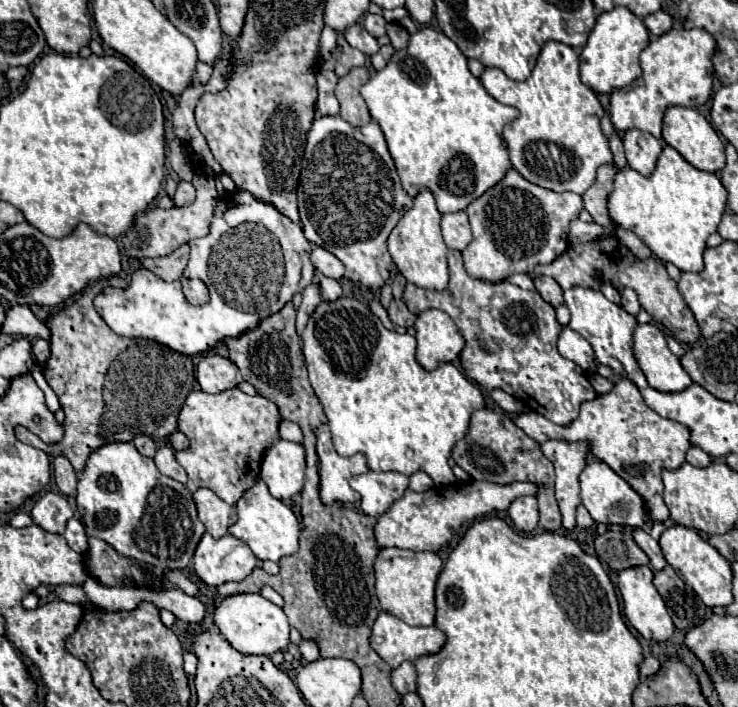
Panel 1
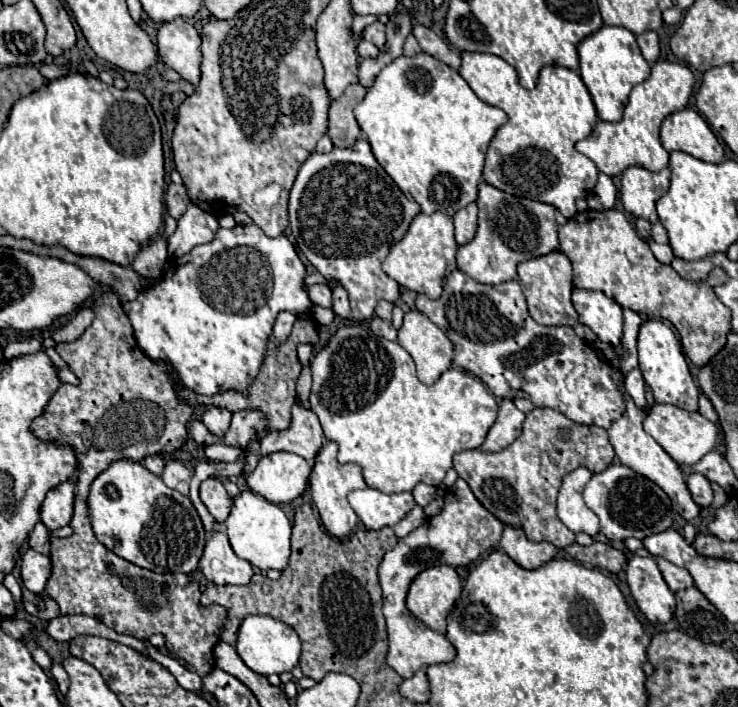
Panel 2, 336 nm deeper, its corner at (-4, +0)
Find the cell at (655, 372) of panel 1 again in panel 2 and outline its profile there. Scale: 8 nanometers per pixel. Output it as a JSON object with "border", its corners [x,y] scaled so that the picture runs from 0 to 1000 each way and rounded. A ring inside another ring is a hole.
{"border":[[[878,453],[867,461],[867,472],[864,472],[864,509],[867,509],[867,523],[873,529],[875,543],[883,549],[886,566],[889,569],[902,569],[902,571],[913,571],[919,577],[927,580],[946,580],[946,560],[949,560],[949,549],[940,540],[930,506],[921,495],[921,484],[913,472],[913,467],[900,458],[897,453]]]}

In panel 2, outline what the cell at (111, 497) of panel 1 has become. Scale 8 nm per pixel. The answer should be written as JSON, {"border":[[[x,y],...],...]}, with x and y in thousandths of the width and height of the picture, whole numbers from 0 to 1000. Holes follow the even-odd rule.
{"border":[[[157,651],[138,670],[130,673],[130,679],[122,687],[119,727],[133,767],[138,767],[146,778],[190,803],[201,803],[214,812],[257,812],[266,806],[271,795],[279,769],[279,750],[263,713],[255,702],[247,702],[244,696],[228,690],[217,673],[209,673],[190,653]]]}

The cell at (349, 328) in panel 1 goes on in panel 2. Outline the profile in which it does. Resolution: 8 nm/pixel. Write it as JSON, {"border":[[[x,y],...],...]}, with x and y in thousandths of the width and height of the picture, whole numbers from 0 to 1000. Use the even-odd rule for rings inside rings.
{"border":[[[496,458],[461,461],[461,464],[447,475],[447,481],[442,484],[442,489],[434,492],[434,495],[425,501],[425,506],[423,506],[423,512],[420,512],[420,523],[423,523],[420,577],[431,586],[442,622],[453,622],[453,625],[458,628],[458,651],[461,651],[463,656],[469,656],[469,653],[482,653],[482,656],[488,656],[496,685],[499,685],[501,690],[509,690],[509,693],[523,696],[523,699],[558,693],[566,682],[593,687],[593,685],[602,679],[604,668],[612,662],[612,645],[615,645],[618,639],[634,636],[634,634],[648,634],[648,631],[659,622],[659,614],[661,614],[664,603],[669,600],[672,583],[675,583],[672,563],[669,563],[669,560],[664,557],[664,552],[661,552],[650,537],[645,537],[637,526],[629,526],[629,523],[621,523],[621,521],[610,521],[610,523],[604,523],[585,546],[572,543],[572,540],[566,537],[566,532],[564,532],[564,518],[561,518],[558,504],[556,504],[539,484],[528,484],[528,481],[523,481],[523,478],[509,475]]]}

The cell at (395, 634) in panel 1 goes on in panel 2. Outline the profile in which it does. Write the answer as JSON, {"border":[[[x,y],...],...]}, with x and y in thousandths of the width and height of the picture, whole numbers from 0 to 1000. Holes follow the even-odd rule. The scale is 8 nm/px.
{"border":[[[621,676],[612,690],[604,693],[602,719],[593,730],[577,733],[572,744],[558,750],[553,758],[542,761],[537,775],[523,781],[512,815],[520,837],[520,871],[526,883],[526,925],[523,936],[545,959],[556,959],[564,948],[583,939],[610,936],[618,928],[615,914],[604,905],[602,897],[583,891],[575,880],[558,871],[550,860],[550,837],[564,812],[577,803],[607,798],[607,801],[634,801],[656,781],[667,778],[680,758],[683,738],[678,738],[667,724],[661,724],[640,699],[637,687]]]}

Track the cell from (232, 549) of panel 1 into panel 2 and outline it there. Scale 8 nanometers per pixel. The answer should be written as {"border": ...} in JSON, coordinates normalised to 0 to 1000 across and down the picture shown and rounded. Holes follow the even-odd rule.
{"border":[[[293,750],[276,775],[271,789],[274,812],[290,826],[336,826],[344,806],[336,792],[328,792],[317,784],[309,758],[304,750]]]}

